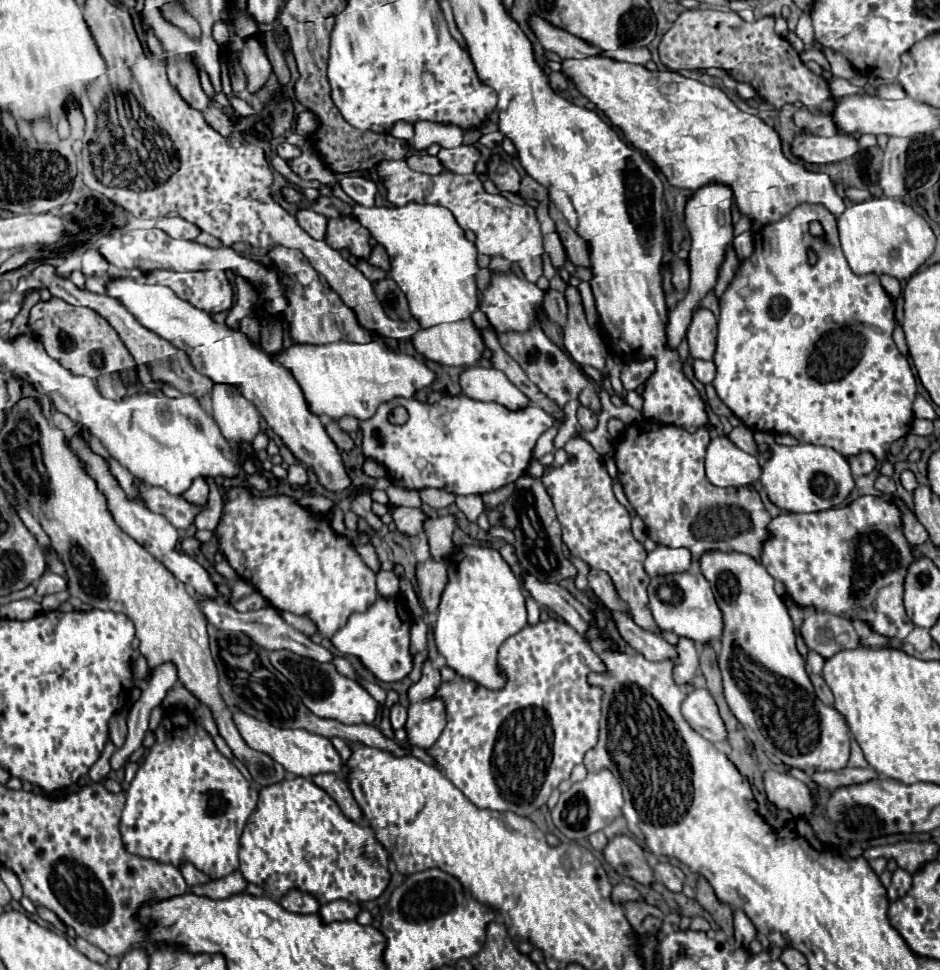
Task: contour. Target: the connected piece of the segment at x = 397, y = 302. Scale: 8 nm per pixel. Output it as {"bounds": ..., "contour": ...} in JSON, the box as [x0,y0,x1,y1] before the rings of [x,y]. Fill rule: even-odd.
{"bounds":[375,276,411,320],"contour":[[[389,276],[379,280],[375,284],[375,294],[377,294],[377,298],[379,298],[379,302],[389,318],[393,318],[393,320],[409,320],[411,318],[407,298],[399,290],[395,280],[391,280]]]}

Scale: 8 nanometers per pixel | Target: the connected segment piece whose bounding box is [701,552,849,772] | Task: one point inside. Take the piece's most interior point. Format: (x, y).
(766, 686)

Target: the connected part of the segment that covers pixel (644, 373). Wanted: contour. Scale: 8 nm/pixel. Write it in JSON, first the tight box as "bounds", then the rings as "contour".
{"bounds":[621,360,655,386],"contour":[[[653,360],[627,362],[621,370],[621,382],[623,382],[623,386],[641,386],[641,384],[645,384],[645,380],[651,376],[653,370],[655,370]]]}

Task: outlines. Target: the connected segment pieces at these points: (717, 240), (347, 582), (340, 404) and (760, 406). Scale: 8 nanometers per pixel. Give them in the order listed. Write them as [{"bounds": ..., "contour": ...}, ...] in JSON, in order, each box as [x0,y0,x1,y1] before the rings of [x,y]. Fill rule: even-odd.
[{"bounds":[667,184,733,348],"contour":[[[705,184],[693,192],[685,206],[685,224],[691,234],[691,248],[689,248],[689,266],[691,266],[691,286],[685,296],[677,304],[677,308],[669,314],[667,324],[667,338],[669,346],[677,348],[679,342],[685,338],[687,326],[691,322],[691,314],[695,306],[705,298],[705,294],[717,284],[719,268],[725,260],[725,252],[729,242],[733,240],[733,222],[731,222],[731,206],[733,206],[733,190],[727,184]]]},{"bounds":[215,486,379,638],"contour":[[[243,486],[225,490],[223,514],[215,528],[215,536],[219,538],[221,554],[239,578],[247,580],[273,608],[309,616],[321,636],[333,638],[353,612],[365,612],[379,596],[375,588],[375,572],[365,566],[351,538],[337,534],[327,516],[313,514],[291,496],[253,496],[251,490]]]},{"bounds":[271,340,435,420],"contour":[[[341,340],[325,346],[291,344],[289,348],[271,354],[271,358],[285,366],[299,382],[309,410],[315,416],[325,414],[331,420],[339,420],[343,416],[367,420],[375,414],[381,402],[389,402],[399,396],[411,398],[417,390],[427,388],[435,380],[435,374],[423,362],[409,354],[397,354],[389,350],[381,340],[367,344]]]},{"bounds":[713,204,917,460],"contour":[[[799,204],[795,206],[785,218],[781,218],[779,222],[767,224],[765,228],[761,228],[759,232],[753,234],[753,244],[755,250],[753,254],[741,262],[735,278],[731,280],[731,284],[727,286],[725,294],[719,300],[721,306],[721,316],[719,316],[719,336],[717,336],[717,352],[715,352],[715,366],[717,366],[717,376],[713,380],[713,386],[719,394],[719,398],[731,408],[731,412],[751,430],[765,430],[765,432],[773,432],[773,434],[789,434],[793,438],[797,438],[803,444],[817,444],[817,446],[829,446],[833,450],[837,450],[839,454],[843,454],[845,458],[855,456],[859,452],[871,452],[875,454],[877,460],[883,460],[885,454],[889,452],[889,446],[907,436],[913,424],[913,400],[917,394],[917,384],[915,384],[915,376],[911,372],[911,366],[907,362],[907,358],[897,350],[895,342],[893,342],[893,328],[895,328],[895,302],[893,298],[885,292],[885,288],[879,282],[877,274],[865,274],[865,276],[857,276],[851,272],[841,246],[837,244],[837,218],[821,204]],[[813,220],[819,220],[823,230],[825,230],[825,238],[815,238],[809,234],[809,224]],[[809,250],[815,252],[817,260],[815,264],[809,262]]]}]

